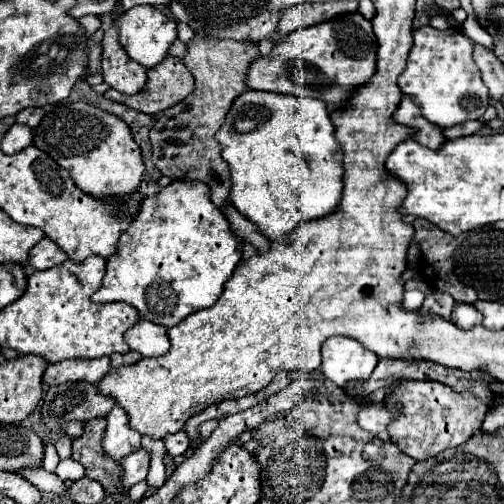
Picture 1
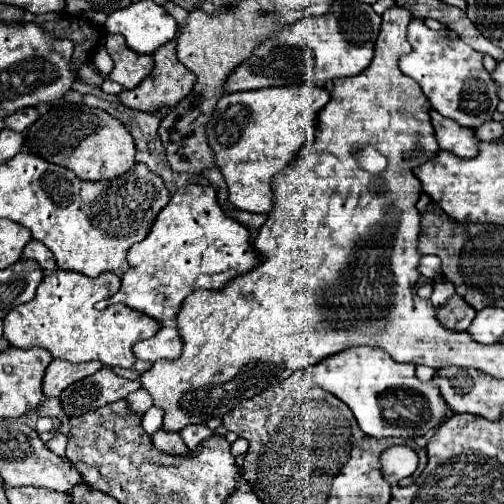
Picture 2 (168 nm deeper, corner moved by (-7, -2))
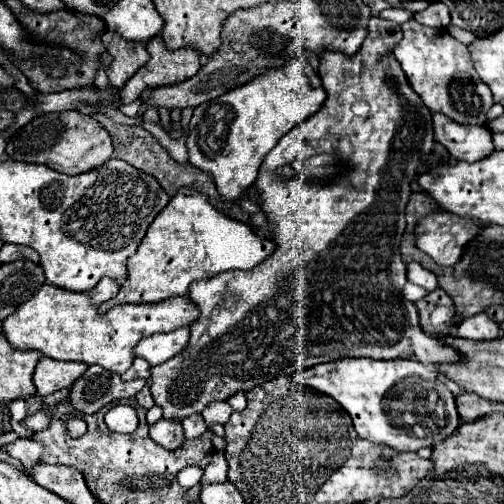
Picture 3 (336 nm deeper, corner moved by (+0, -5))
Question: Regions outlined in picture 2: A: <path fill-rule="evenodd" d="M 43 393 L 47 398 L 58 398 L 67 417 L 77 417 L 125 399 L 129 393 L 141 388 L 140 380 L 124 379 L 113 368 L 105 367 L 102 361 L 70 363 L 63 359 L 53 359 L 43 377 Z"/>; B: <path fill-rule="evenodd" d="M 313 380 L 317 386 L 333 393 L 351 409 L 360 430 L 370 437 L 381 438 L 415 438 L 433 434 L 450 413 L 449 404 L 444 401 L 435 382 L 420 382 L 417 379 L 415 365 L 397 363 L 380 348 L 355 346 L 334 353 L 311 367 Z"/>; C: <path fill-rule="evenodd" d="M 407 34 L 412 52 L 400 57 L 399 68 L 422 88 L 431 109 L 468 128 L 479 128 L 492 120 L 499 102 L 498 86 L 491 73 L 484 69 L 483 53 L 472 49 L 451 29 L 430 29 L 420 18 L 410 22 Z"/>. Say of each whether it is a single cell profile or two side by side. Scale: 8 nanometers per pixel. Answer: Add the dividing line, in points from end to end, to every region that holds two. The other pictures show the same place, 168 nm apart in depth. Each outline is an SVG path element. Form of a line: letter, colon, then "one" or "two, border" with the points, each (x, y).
A: two, border (104, 367), (69, 384), (58, 397)
B: one
C: one

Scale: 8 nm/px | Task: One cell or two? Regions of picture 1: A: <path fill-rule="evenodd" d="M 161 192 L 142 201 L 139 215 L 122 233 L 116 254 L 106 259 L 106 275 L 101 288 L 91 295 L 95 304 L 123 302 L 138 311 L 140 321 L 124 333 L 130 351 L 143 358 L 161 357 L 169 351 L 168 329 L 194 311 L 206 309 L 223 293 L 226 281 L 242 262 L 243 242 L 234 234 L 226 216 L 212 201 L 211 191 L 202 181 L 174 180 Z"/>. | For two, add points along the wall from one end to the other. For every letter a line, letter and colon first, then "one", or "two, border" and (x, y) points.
A: two, border (140, 319), (162, 325), (167, 330)

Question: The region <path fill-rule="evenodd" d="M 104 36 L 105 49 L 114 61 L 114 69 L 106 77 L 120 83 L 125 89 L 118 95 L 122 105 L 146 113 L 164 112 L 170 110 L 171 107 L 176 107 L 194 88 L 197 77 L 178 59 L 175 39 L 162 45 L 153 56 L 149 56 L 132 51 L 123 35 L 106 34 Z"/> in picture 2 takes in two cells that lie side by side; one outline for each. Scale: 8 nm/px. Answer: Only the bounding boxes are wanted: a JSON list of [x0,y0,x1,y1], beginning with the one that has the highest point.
[[105,34,153,90],[118,39,197,113]]

